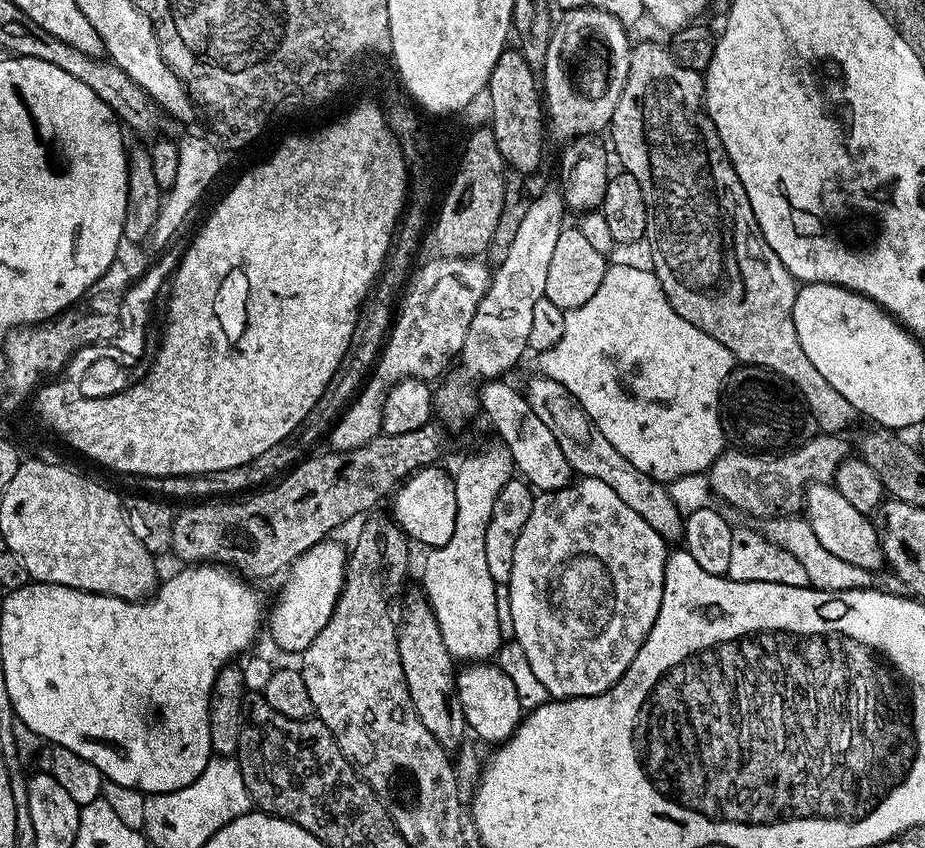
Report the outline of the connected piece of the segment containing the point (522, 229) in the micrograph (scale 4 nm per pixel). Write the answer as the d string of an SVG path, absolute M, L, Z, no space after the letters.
M559 191L544 192L540 197L529 199L526 219L520 223L518 231L514 237L514 242L507 252L506 258L502 258L500 264L495 265L491 273L488 289L478 302L478 310L474 314L474 319L470 321L470 330L466 330L466 342L462 342L458 353L458 361L464 367L464 372L475 382L487 382L503 377L504 372L508 372L520 359L524 352L529 351L528 339L530 338L530 326L534 315L534 306L539 300L544 299L546 290L546 274L550 270L550 258L554 255L554 246L558 243L560 229L565 227L564 212L566 205L563 195Z

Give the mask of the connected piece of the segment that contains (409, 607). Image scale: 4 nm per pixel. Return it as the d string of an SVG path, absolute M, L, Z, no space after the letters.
M409 591L403 597L398 630L398 658L402 662L402 674L406 674L406 686L414 702L422 726L434 734L442 747L455 750L466 736L466 725L460 699L456 693L458 664L446 648L439 629L438 618L423 591Z

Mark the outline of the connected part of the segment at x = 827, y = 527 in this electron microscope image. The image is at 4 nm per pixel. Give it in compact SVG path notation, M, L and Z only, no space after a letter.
M831 483L808 485L804 493L802 512L810 526L814 528L815 537L822 543L824 549L834 554L834 558L850 562L850 566L865 568L871 573L875 573L876 568L885 567L886 561L880 548L877 525L872 525L868 521L871 519L865 513L854 510L854 506L850 506L850 502L846 502L846 498L842 498L842 494Z

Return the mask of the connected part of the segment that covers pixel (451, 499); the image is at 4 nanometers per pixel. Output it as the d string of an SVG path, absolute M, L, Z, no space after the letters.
M429 466L412 473L396 489L390 512L396 523L403 528L405 536L427 544L429 549L441 548L450 541L450 534L454 534L456 517L455 485L455 479L449 473L447 476L440 466Z

